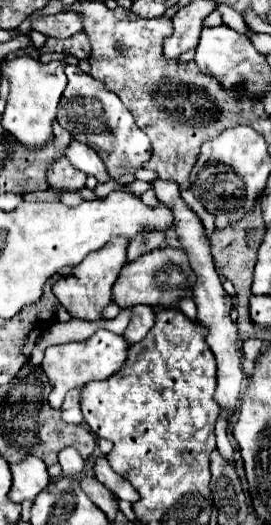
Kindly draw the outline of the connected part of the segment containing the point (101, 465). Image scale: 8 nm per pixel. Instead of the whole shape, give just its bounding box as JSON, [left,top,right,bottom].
[93,455,137,503]

